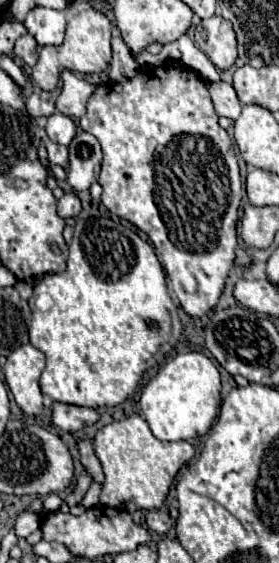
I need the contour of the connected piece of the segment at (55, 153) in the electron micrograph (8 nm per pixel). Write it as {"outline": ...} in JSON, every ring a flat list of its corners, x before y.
{"outline":[[46,142,46,152,48,152,48,160,52,164,66,166,66,152,68,152,66,146,60,146,60,144,54,144,54,142]]}

